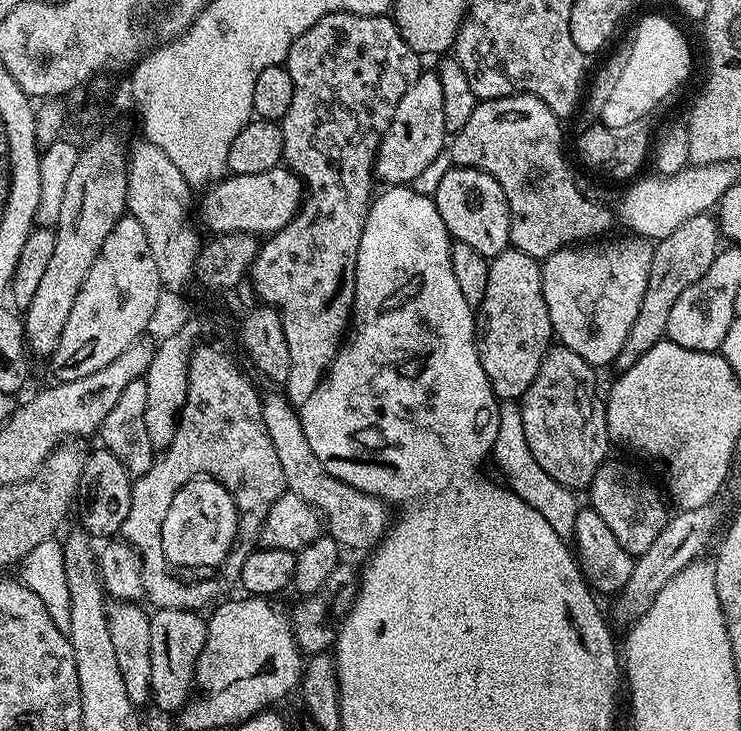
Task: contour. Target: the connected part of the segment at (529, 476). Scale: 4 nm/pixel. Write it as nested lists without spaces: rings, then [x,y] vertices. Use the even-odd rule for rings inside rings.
[[[501,403],[498,414],[498,438],[494,438],[490,456],[491,459],[496,459],[497,466],[504,471],[503,479],[512,492],[518,494],[522,502],[534,506],[534,510],[538,510],[538,514],[542,514],[542,518],[550,522],[558,538],[562,538],[565,542],[571,541],[574,518],[578,511],[577,493],[573,489],[554,482],[554,478],[550,478],[550,474],[546,474],[546,470],[542,470],[542,466],[534,462],[534,454],[530,454],[530,446],[526,446],[526,429],[522,427],[519,403]]]

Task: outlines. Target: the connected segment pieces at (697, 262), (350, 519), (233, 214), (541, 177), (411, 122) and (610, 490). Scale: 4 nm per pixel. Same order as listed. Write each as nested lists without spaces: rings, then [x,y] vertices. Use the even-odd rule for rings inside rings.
[[[705,214],[682,222],[682,226],[674,230],[674,234],[659,241],[651,249],[644,297],[638,306],[638,318],[614,361],[617,369],[634,366],[634,362],[638,362],[638,358],[642,358],[642,354],[646,354],[650,346],[665,339],[666,321],[670,319],[670,309],[674,307],[674,301],[682,295],[686,286],[694,286],[694,282],[698,282],[698,278],[702,278],[706,270],[710,270],[710,262],[714,262],[718,251],[716,243],[721,243],[721,240],[719,223],[711,215]]]
[[[276,392],[263,397],[262,422],[266,422],[266,434],[270,434],[270,442],[274,442],[274,451],[278,453],[287,491],[298,494],[302,502],[320,513],[327,535],[333,536],[341,549],[357,548],[364,553],[375,549],[390,527],[389,505],[376,496],[334,478],[334,474],[330,474],[326,466],[318,462],[318,454],[310,450],[298,409],[289,402],[287,396]]]
[[[277,166],[262,174],[229,175],[207,189],[200,202],[206,206],[209,233],[251,232],[271,234],[284,228],[296,217],[302,203],[302,181],[291,168]]]
[[[537,96],[481,100],[446,148],[446,156],[455,167],[482,170],[502,186],[512,215],[508,231],[511,247],[527,256],[543,258],[577,242],[595,241],[605,235],[612,220],[614,224],[613,209],[599,208],[568,180],[560,128],[562,122]]]
[[[421,71],[419,78],[406,90],[406,94],[402,94],[402,98],[398,98],[398,106],[394,106],[394,118],[390,118],[390,126],[376,151],[374,176],[377,181],[385,180],[383,183],[388,186],[411,185],[416,182],[412,180],[418,179],[439,156],[442,156],[446,148],[444,115],[442,114],[443,101],[439,75],[435,71]]]
[[[609,458],[597,470],[592,483],[586,489],[587,503],[602,517],[602,522],[610,526],[614,538],[622,545],[633,558],[641,556],[662,534],[670,519],[669,505],[660,501],[660,492],[635,468],[624,460]]]

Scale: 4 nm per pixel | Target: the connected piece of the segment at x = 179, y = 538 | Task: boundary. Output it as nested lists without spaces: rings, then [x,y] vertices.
[[[196,477],[183,485],[166,508],[162,524],[162,539],[168,556],[184,564],[218,562],[232,538],[236,503],[231,492],[211,477]]]

